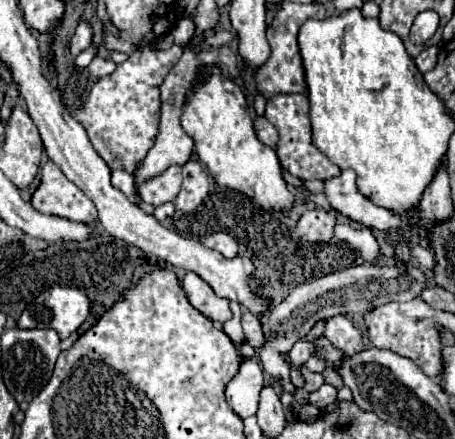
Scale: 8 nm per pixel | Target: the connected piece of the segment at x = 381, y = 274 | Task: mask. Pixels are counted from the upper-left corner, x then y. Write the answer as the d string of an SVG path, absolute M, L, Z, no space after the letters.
M368 263L324 275L308 283L300 283L282 303L274 305L270 313L264 315L262 329L266 335L266 345L260 349L260 363L268 375L282 379L284 391L294 393L294 385L290 383L290 367L282 359L282 353L288 353L298 339L308 335L316 321L330 319L340 313L342 315L366 313L390 301L410 301L418 297L426 285L428 285L428 277L418 267L402 269L396 265L368 265Z

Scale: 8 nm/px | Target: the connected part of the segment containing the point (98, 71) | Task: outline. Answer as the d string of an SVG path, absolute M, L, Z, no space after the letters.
M94 57L92 63L90 63L90 67L88 67L90 75L94 75L94 77L106 77L114 69L116 69L116 63L112 63L110 59L102 59L102 57Z

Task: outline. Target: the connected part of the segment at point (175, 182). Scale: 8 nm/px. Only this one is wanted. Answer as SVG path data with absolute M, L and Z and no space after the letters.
M172 165L162 175L140 185L140 197L142 197L142 201L152 203L154 207L158 207L166 201L174 203L176 195L180 193L180 183L182 183L182 167Z

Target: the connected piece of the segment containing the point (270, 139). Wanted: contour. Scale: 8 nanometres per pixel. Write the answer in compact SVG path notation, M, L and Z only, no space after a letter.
M256 117L254 119L254 129L256 129L256 135L258 135L258 139L264 143L264 145L268 145L268 147L272 147L272 149L276 149L276 145L278 145L278 131L276 131L276 127L266 119L266 117Z

